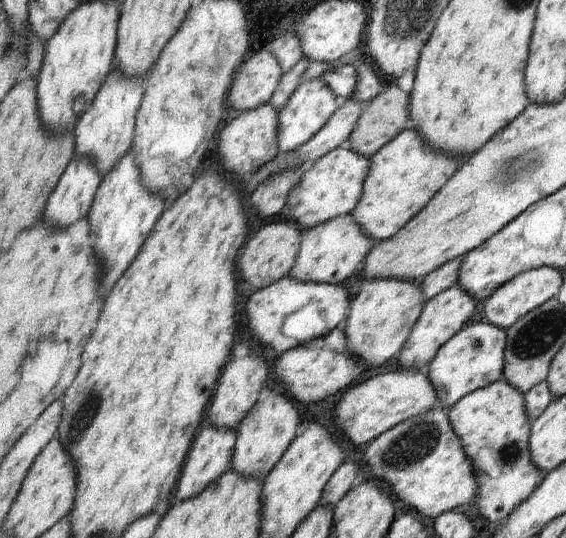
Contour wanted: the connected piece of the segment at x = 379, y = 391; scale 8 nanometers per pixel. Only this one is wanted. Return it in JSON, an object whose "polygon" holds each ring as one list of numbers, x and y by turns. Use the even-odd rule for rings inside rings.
{"polygon":[[399,369,375,375,359,385,346,388,335,409,335,423,355,447,374,440,389,428,429,411,437,401,437,392,428,382,428,377,419,369]]}

